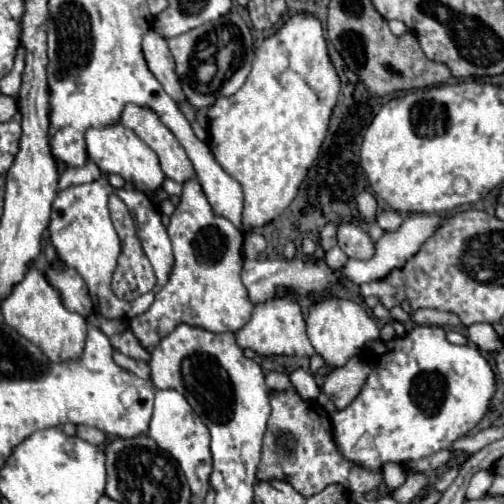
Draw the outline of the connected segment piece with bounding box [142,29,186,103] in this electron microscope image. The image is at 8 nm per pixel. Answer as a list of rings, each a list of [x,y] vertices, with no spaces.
[[[148,31],[142,39],[142,53],[144,53],[144,59],[148,63],[148,69],[152,71],[152,75],[160,81],[160,85],[164,87],[164,91],[176,101],[176,103],[182,103],[186,97],[182,93],[182,87],[180,87],[180,81],[174,73],[174,59],[168,51],[168,45],[166,45],[166,39],[156,35],[156,31]]]

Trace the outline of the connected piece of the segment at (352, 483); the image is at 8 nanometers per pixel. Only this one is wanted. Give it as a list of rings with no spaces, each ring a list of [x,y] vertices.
[[[270,371],[266,375],[266,385],[270,389],[272,413],[264,433],[262,459],[256,471],[258,481],[286,479],[304,497],[312,497],[332,483],[350,487],[352,493],[366,493],[382,483],[382,471],[372,471],[342,455],[334,439],[330,415],[318,405],[318,401],[302,399],[286,373]]]

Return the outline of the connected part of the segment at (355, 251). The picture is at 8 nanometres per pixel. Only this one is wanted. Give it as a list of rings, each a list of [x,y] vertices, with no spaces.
[[[344,221],[338,225],[338,247],[350,259],[370,259],[374,251],[374,243],[368,233],[352,221]]]

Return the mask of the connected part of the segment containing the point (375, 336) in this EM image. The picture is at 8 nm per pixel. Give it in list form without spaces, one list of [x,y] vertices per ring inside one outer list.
[[[324,299],[316,303],[310,309],[306,325],[308,325],[308,339],[314,351],[324,359],[326,367],[330,369],[344,367],[344,363],[352,355],[358,355],[366,347],[366,343],[380,339],[380,331],[376,323],[368,317],[368,313],[358,303],[350,299]]]

